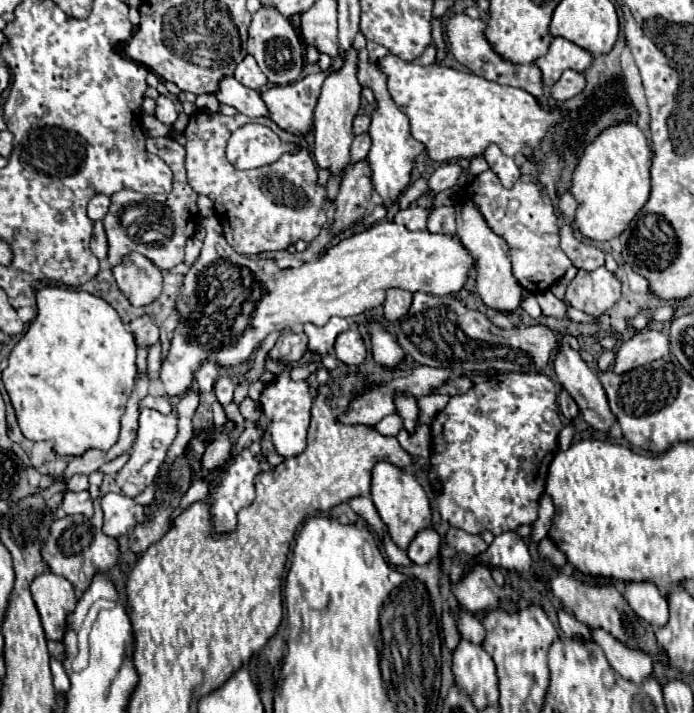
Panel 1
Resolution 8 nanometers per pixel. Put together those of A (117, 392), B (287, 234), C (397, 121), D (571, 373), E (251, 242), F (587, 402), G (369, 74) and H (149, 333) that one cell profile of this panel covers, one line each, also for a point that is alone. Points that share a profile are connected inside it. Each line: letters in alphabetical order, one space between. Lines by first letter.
A
B E
C G
D F
H

